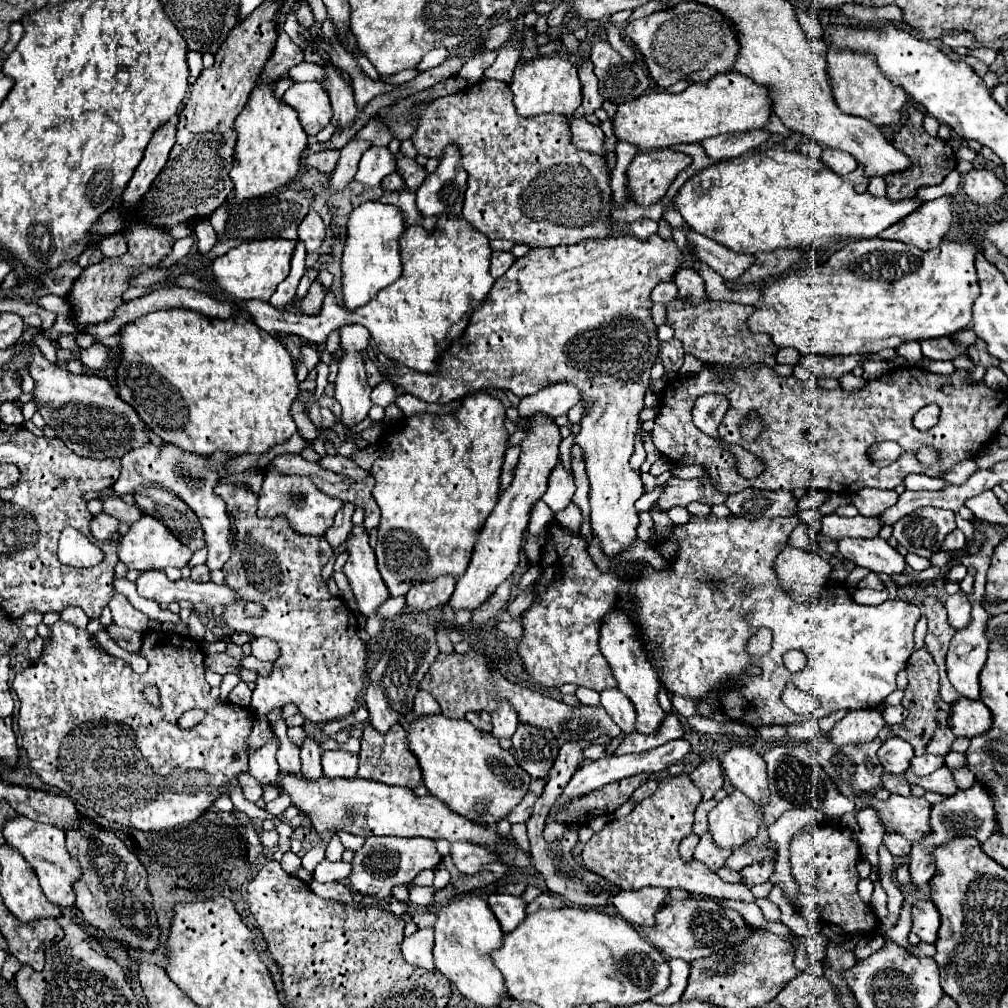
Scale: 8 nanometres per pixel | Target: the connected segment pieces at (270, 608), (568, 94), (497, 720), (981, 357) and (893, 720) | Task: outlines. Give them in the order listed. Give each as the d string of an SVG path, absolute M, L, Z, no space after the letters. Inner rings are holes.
M218 484L216 494L226 502L230 528L232 528L232 556L226 562L224 584L234 590L238 596L236 602L224 606L226 624L234 632L248 632L252 636L268 636L278 642L280 658L274 662L274 674L280 680L256 680L256 688L252 692L252 710L256 714L268 714L272 708L284 704L296 704L300 714L310 722L322 724L336 718L348 716L356 708L356 696L362 690L362 678L366 668L368 650L366 644L358 638L358 622L352 616L350 608L344 600L334 598L324 584L320 570L334 554L326 538L302 538L302 534L292 534L286 518L282 514L274 518L258 518L256 502L258 496L250 488L242 488L238 484ZM248 600L264 606L264 616L252 618L244 612Z
M536 56L532 60L526 60L514 68L514 76L510 82L510 88L514 92L514 106L518 114L522 116L538 116L544 112L554 114L574 114L574 110L582 102L580 82L576 74L576 64L572 64L564 56Z
M506 698L498 700L498 708L492 712L492 726L492 734L496 738L512 738L518 726L518 712L510 706L510 702L506 702Z
M976 340L974 346L968 348L968 358L974 364L980 364L984 368L990 368L990 366L998 366L1000 364L996 358L990 358L990 354L986 354L986 344L982 340Z
M902 704L900 706L886 706L886 710L882 712L882 716L884 716L886 724L900 724L900 722L906 720L908 710Z

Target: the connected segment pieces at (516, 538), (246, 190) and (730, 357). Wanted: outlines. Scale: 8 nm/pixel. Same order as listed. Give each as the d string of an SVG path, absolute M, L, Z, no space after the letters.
M536 414L528 420L532 424L528 428L528 436L520 442L522 452L520 452L520 462L514 470L514 480L508 486L508 490L504 490L500 494L496 508L492 510L492 514L484 522L484 528L482 528L478 542L474 546L470 566L468 566L466 574L458 580L456 590L450 598L450 606L454 610L460 610L460 608L474 610L482 602L486 602L486 596L490 596L494 592L494 586L504 582L516 570L516 566L520 562L522 538L524 538L524 532L526 532L528 522L530 522L530 512L532 512L534 504L546 492L548 476L554 470L554 466L558 464L558 446L562 442L560 428L556 426L552 416Z
M258 84L234 122L238 138L234 148L234 164L228 176L234 184L236 204L290 184L300 170L300 154L308 146L308 136L298 122L296 110L276 98L274 88L276 84Z
M678 298L666 308L666 324L674 330L684 346L686 354L696 356L702 364L730 364L736 368L748 368L752 364L776 366L778 348L772 344L766 334L750 334L746 318L752 314L752 306L706 300L702 304L684 304Z

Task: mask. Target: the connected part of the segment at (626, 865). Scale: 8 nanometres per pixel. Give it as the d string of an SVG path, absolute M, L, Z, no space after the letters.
M688 774L662 778L652 796L634 806L628 816L608 822L586 842L582 850L584 866L624 890L640 890L646 886L684 888L714 898L754 902L756 898L746 886L730 886L722 882L714 872L706 870L706 866L702 866L700 862L692 860L690 864L686 864L680 860L678 846L682 838L692 834L694 810L700 802L702 792L694 786Z

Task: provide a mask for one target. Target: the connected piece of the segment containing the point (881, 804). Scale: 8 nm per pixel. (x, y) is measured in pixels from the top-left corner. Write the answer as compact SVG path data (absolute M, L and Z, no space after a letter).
M890 794L888 800L878 800L874 796L862 796L860 798L862 806L868 806L868 808L874 808L878 812L878 818L884 826L886 832L896 832L896 834L902 834L904 838L908 840L918 840L918 838L924 838L928 834L928 814L930 814L930 804L922 798L916 798L916 796L898 796L898 794Z

